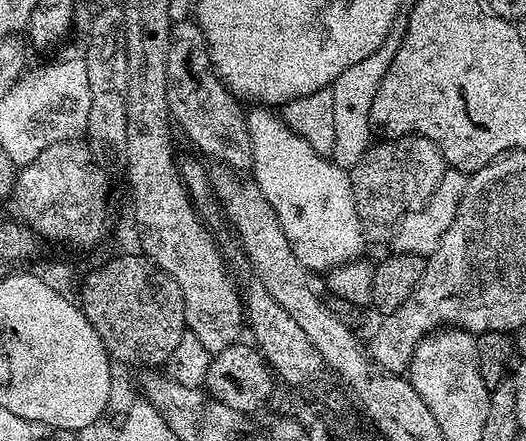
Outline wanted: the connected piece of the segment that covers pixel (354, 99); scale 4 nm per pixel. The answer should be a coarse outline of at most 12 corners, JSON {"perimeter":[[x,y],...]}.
{"perimeter":[[408,18],[333,82],[331,158],[352,169],[371,145],[371,105]]}

